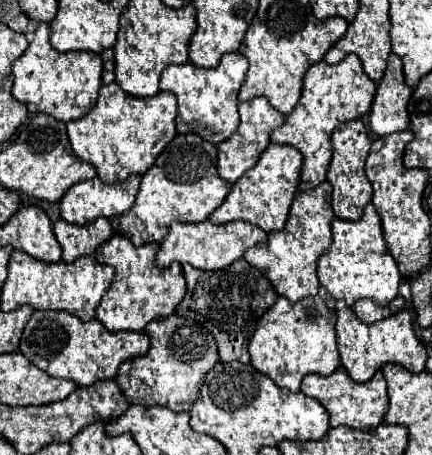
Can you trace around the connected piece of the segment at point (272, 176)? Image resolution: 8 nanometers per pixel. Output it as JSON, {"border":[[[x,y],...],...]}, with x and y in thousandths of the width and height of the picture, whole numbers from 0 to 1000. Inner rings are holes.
{"border":[[[625,314],[620,327],[611,327],[611,336],[602,341],[602,354],[593,354],[593,363],[537,407],[519,446],[486,473],[486,486],[505,495],[537,486],[574,486],[597,495],[616,512],[657,503],[676,437],[690,424],[694,363],[699,341],[681,323]]]}

